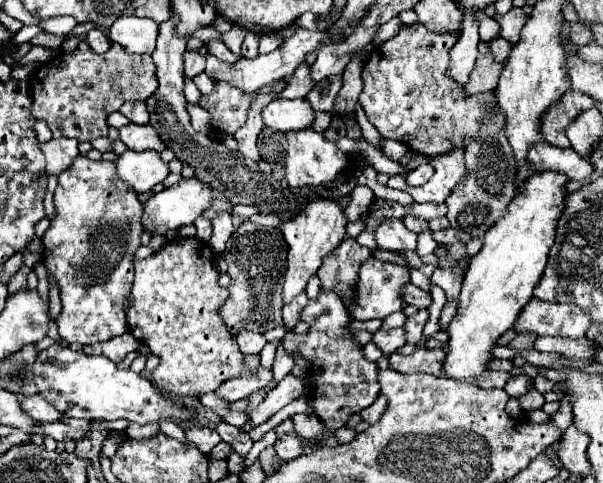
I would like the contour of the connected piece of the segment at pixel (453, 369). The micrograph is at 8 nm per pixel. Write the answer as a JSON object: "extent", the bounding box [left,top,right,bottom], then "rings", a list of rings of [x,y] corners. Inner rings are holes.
{"extent":[443,172,569,384],"rings":[[[557,172],[533,174],[509,204],[507,214],[485,232],[483,248],[471,258],[465,272],[457,314],[447,326],[449,340],[443,362],[445,378],[473,384],[483,372],[487,372],[487,366],[493,360],[491,350],[497,346],[497,340],[515,326],[521,308],[533,298],[533,288],[543,274],[549,248],[555,240],[557,218],[561,216],[567,196],[567,182],[569,178]]]}

